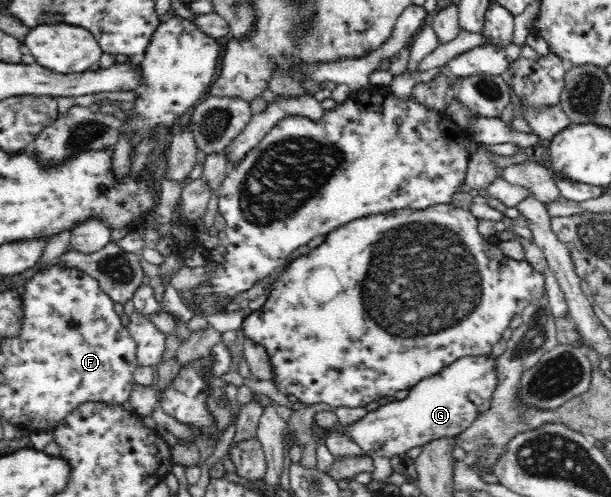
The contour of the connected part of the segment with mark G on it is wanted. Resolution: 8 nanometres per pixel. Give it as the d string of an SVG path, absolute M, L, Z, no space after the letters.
M468 356L452 362L436 376L421 380L401 401L366 413L356 422L325 429L318 427L315 436L326 441L330 432L337 432L351 440L374 461L373 479L382 480L391 474L390 459L405 455L415 447L424 447L438 438L456 437L476 420L476 417L490 406L490 399L496 386L495 362L491 356Z

